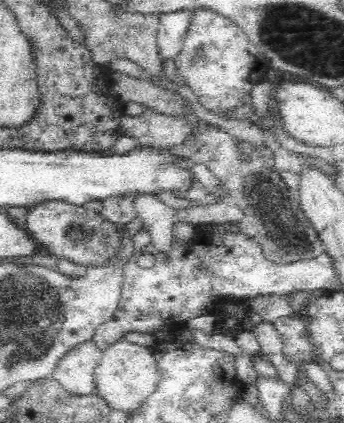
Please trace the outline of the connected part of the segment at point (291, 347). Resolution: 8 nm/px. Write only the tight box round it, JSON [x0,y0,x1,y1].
[274,314,311,378]

